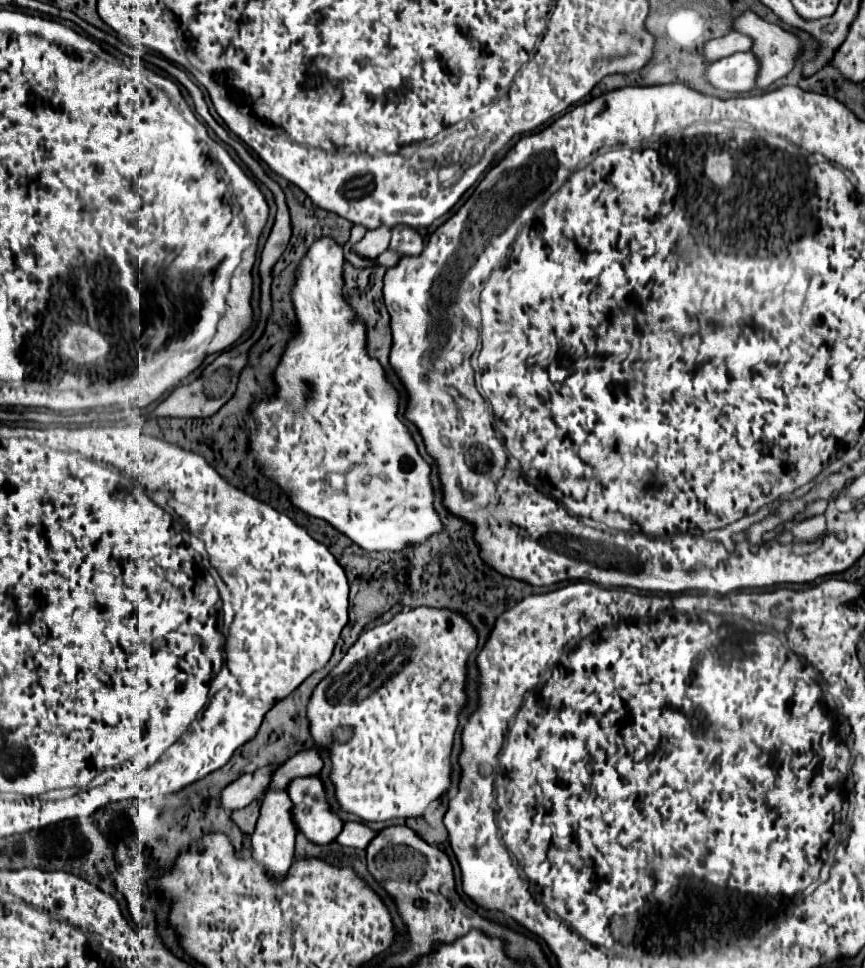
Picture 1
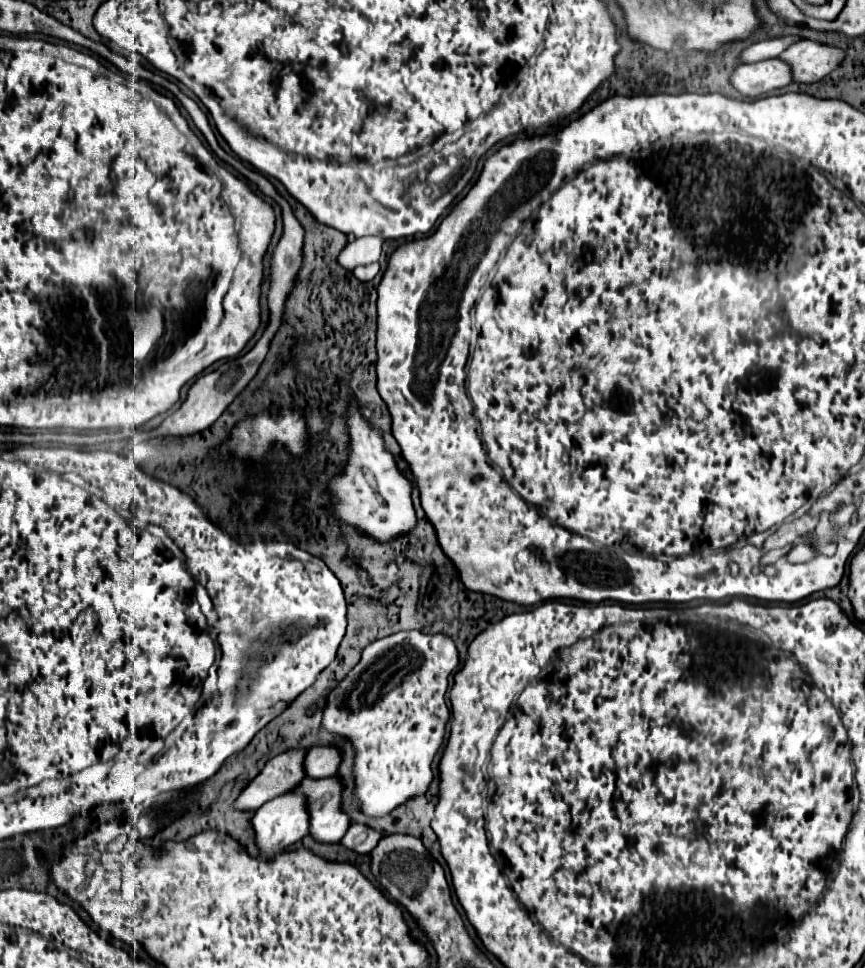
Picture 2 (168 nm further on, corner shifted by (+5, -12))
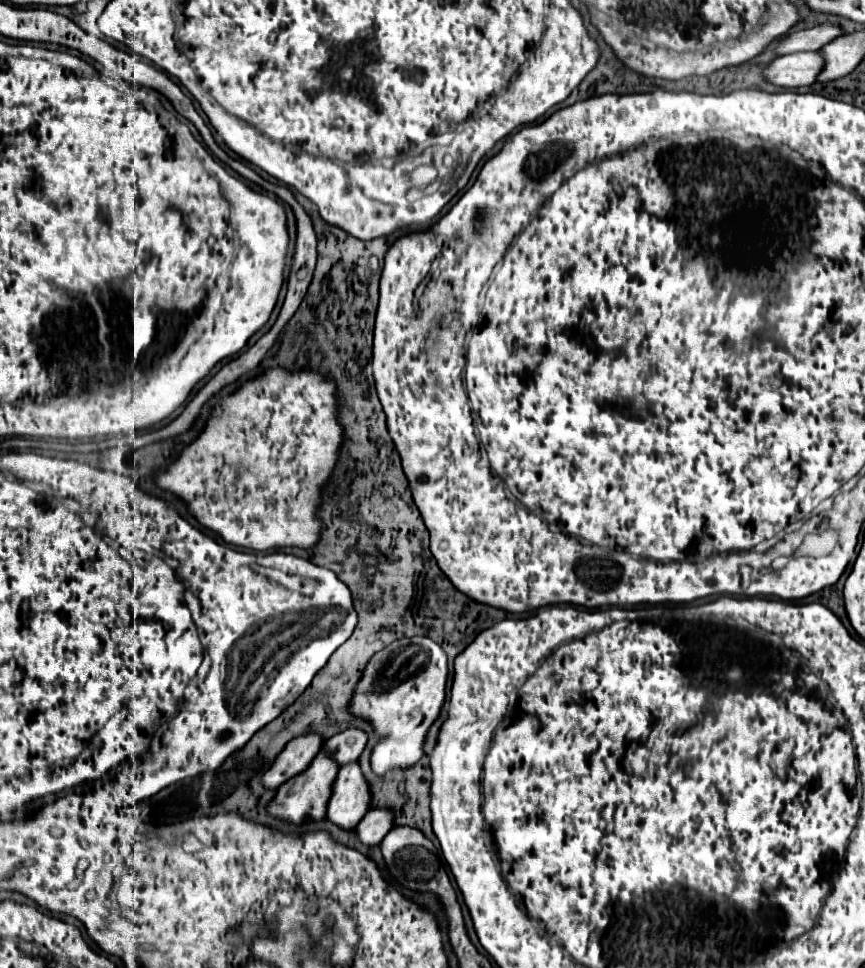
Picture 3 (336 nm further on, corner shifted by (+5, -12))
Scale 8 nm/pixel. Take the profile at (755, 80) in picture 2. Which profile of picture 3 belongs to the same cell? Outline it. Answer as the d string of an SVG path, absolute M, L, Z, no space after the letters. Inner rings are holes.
M795 52L787 56L779 56L765 70L765 78L771 84L783 88L799 88L811 86L821 74L825 60L821 52Z

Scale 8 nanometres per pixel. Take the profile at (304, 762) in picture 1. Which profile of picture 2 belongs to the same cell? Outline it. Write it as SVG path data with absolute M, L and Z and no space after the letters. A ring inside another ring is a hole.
M315 746L307 750L303 770L305 770L305 776L309 778L329 778L329 776L335 776L339 762L341 762L341 756L335 748Z

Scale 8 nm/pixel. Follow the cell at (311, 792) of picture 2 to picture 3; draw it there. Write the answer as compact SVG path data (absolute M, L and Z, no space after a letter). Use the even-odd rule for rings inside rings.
M359 762L345 764L333 784L333 796L329 800L327 818L345 830L353 830L367 814L369 804L371 792L359 768Z

